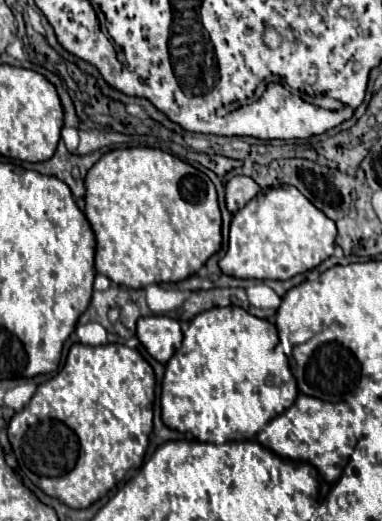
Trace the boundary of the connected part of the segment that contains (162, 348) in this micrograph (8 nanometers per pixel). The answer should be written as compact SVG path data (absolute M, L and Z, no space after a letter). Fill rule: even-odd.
M163 315L141 317L137 321L137 339L145 345L147 353L159 363L167 363L181 347L183 333L175 319Z

